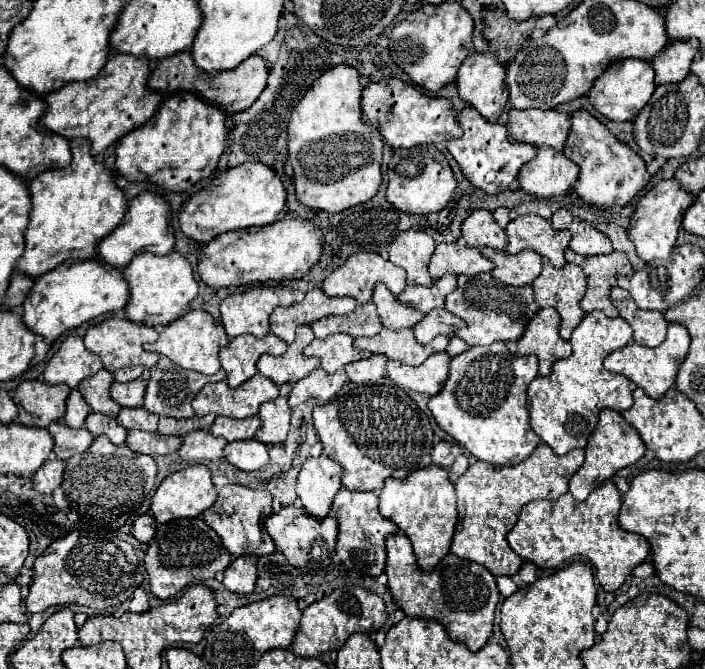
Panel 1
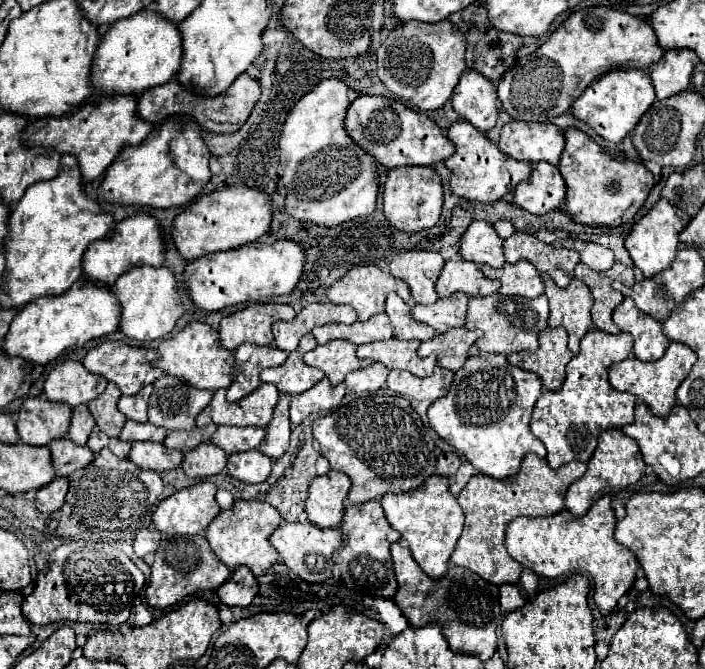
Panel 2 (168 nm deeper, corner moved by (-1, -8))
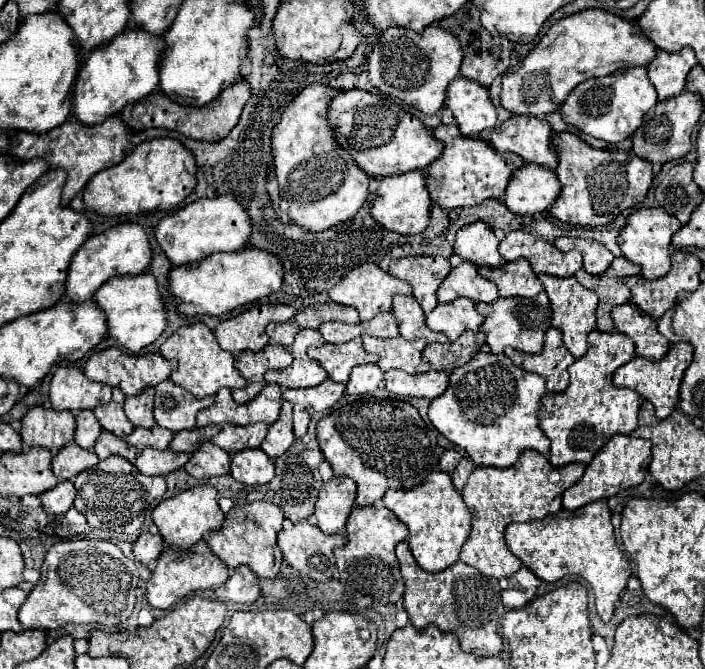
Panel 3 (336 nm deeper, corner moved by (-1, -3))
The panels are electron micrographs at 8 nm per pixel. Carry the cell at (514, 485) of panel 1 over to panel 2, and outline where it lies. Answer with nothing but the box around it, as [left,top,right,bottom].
[451,454,587,584]

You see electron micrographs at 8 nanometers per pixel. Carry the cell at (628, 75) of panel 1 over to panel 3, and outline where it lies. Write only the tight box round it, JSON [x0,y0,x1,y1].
[561,67,657,143]

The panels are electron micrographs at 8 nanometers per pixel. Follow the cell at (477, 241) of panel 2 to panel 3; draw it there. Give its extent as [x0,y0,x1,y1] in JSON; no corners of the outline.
[455,221,505,267]

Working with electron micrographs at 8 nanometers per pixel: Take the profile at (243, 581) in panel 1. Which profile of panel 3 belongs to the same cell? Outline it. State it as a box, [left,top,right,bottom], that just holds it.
[215,565,261,605]

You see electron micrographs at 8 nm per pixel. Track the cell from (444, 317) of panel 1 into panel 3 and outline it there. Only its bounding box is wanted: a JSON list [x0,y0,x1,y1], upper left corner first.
[423,331,485,373]

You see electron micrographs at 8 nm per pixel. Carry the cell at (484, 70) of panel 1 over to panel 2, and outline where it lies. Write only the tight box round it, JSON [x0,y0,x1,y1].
[451,70,497,132]

